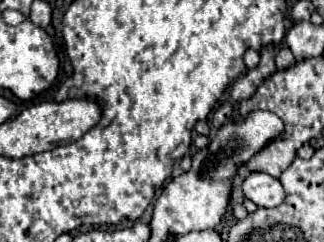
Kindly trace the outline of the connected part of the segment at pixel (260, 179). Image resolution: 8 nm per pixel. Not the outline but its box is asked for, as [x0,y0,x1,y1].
[242,171,284,207]

